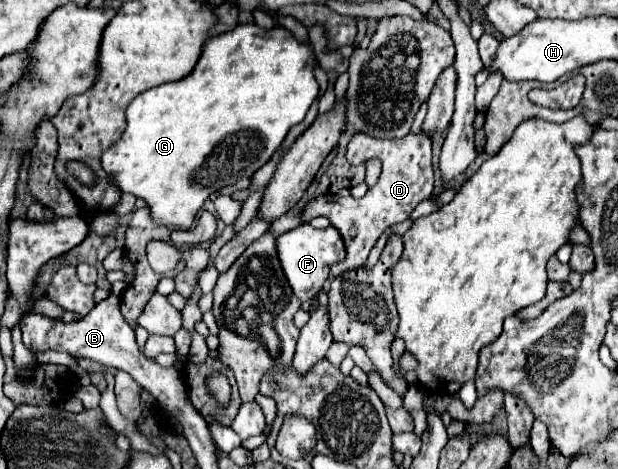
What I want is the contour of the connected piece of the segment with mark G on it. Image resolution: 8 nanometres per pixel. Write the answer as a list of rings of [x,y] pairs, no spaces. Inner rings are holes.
[[[244,23],[228,33],[210,37],[190,75],[152,87],[128,105],[124,135],[116,147],[104,151],[102,167],[120,189],[148,203],[156,223],[188,229],[210,193],[234,185],[240,179],[250,179],[270,161],[288,131],[306,117],[320,93],[320,85],[314,77],[316,63],[314,45],[310,41],[298,41],[288,29],[278,25],[262,29],[256,23]]]

